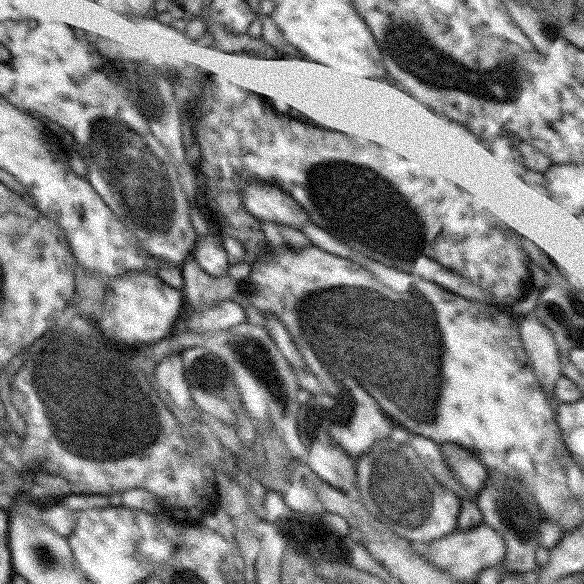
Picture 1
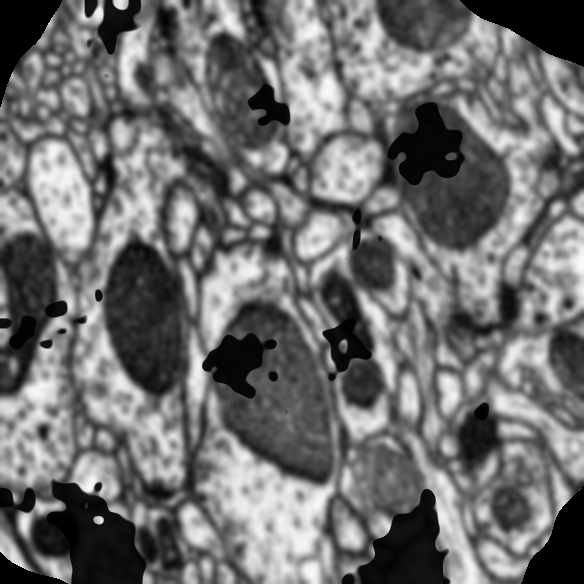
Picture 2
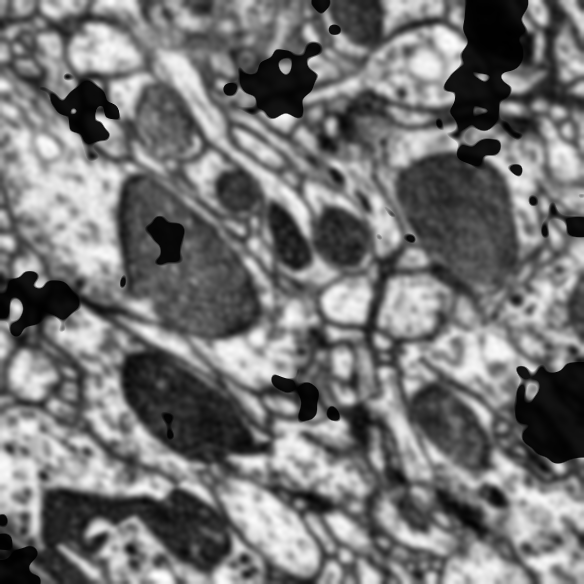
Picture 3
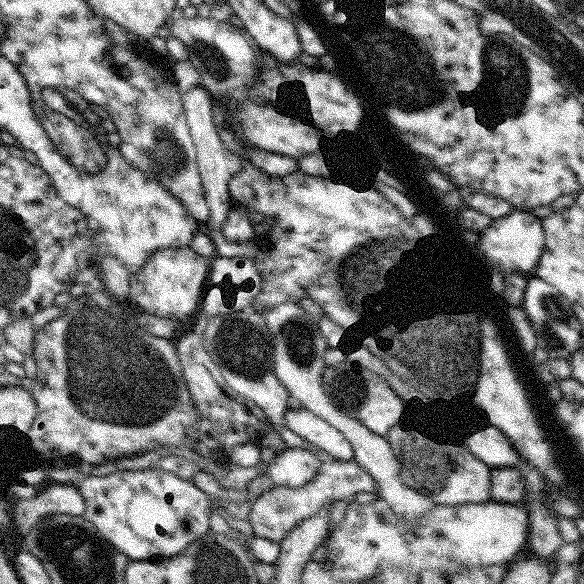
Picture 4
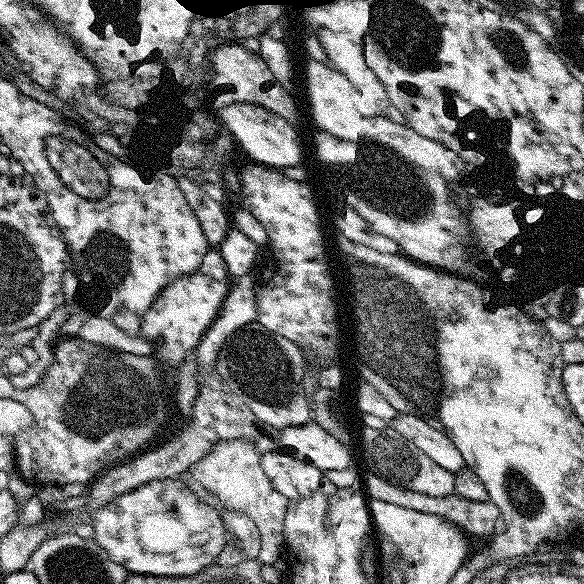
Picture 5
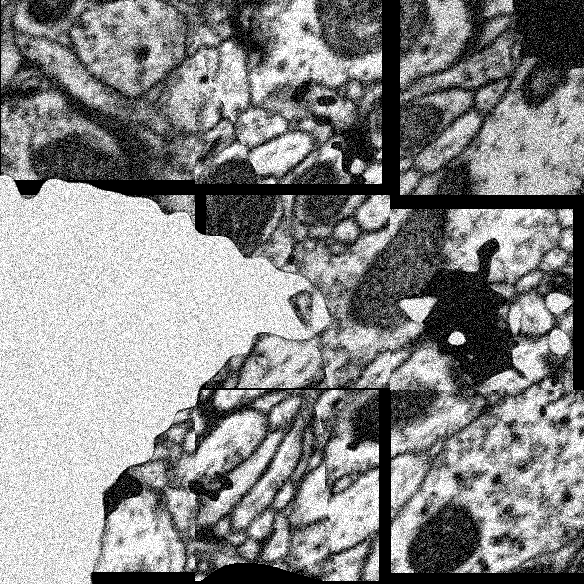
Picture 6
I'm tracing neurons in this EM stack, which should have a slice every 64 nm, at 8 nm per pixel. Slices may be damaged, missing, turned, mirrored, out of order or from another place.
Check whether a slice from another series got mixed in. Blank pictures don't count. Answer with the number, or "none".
none

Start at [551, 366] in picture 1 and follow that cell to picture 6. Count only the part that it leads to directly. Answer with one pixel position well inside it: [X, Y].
[533, 316]

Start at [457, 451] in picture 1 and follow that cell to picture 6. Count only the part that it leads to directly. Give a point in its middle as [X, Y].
[451, 143]

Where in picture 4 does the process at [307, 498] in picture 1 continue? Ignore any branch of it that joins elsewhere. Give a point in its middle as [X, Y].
[295, 468]

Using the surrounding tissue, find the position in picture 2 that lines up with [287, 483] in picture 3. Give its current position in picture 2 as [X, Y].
[111, 210]

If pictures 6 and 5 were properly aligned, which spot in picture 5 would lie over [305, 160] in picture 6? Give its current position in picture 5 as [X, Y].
[338, 439]

